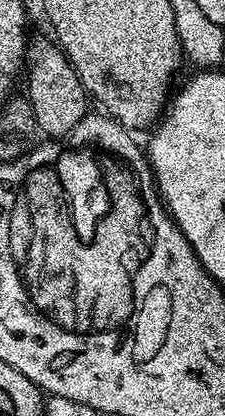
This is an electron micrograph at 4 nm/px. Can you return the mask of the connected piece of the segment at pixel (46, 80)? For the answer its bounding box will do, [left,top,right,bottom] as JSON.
[25,36,89,139]

